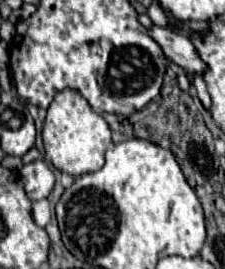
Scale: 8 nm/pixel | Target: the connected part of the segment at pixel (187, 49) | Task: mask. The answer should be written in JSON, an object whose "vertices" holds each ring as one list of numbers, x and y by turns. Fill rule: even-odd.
{"vertices":[[154,26,150,30,150,36,160,44,160,48,168,56,168,60,178,64,180,68,184,68,188,74,202,76,208,70,208,66,198,56,198,50,194,48,190,38,180,36,176,32,172,32,170,28,160,28,160,26]]}

